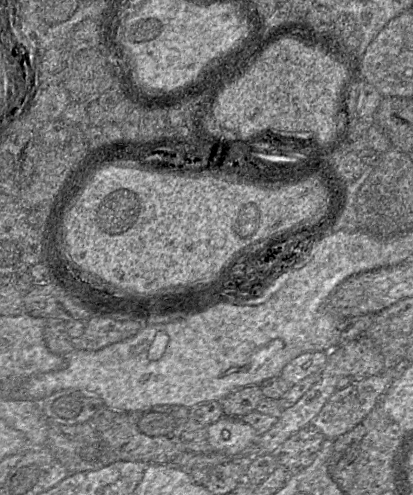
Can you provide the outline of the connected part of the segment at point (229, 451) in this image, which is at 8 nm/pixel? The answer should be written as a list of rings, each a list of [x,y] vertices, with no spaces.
[[[223,416],[207,426],[208,442],[212,450],[228,456],[240,454],[249,446],[254,446],[260,436],[239,418]]]

